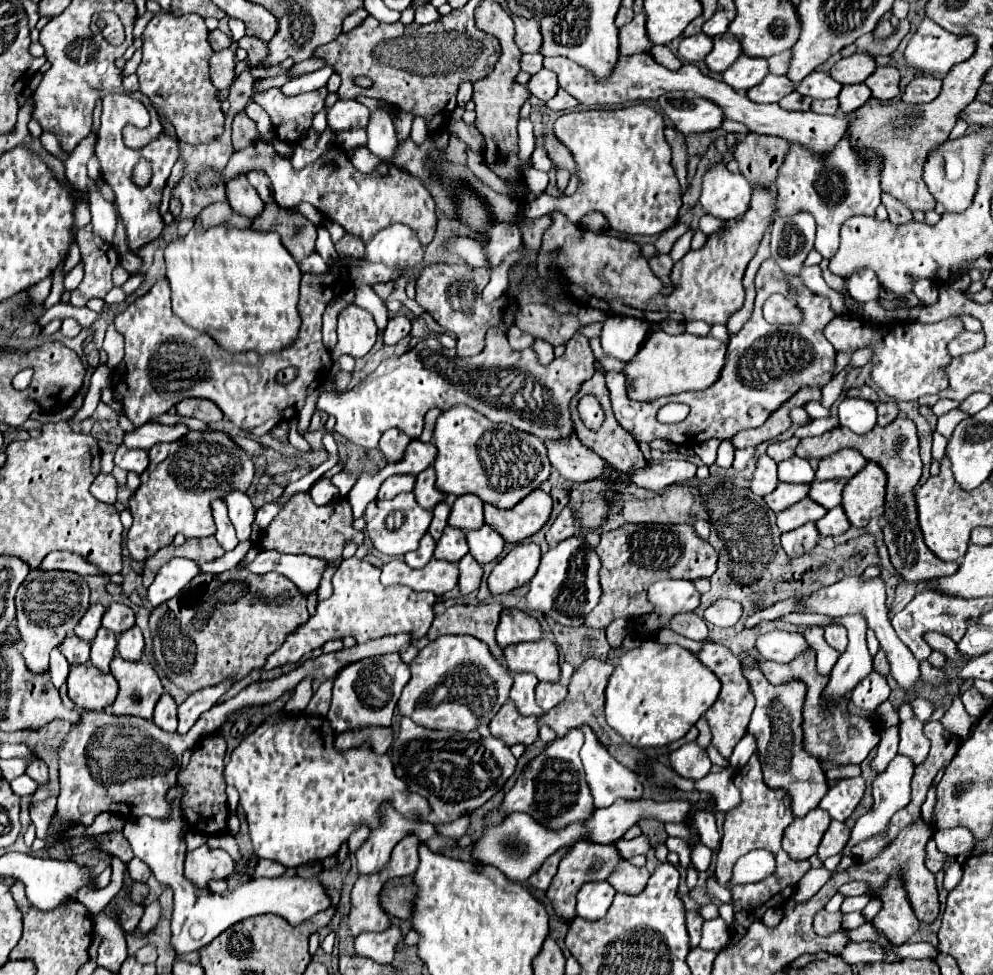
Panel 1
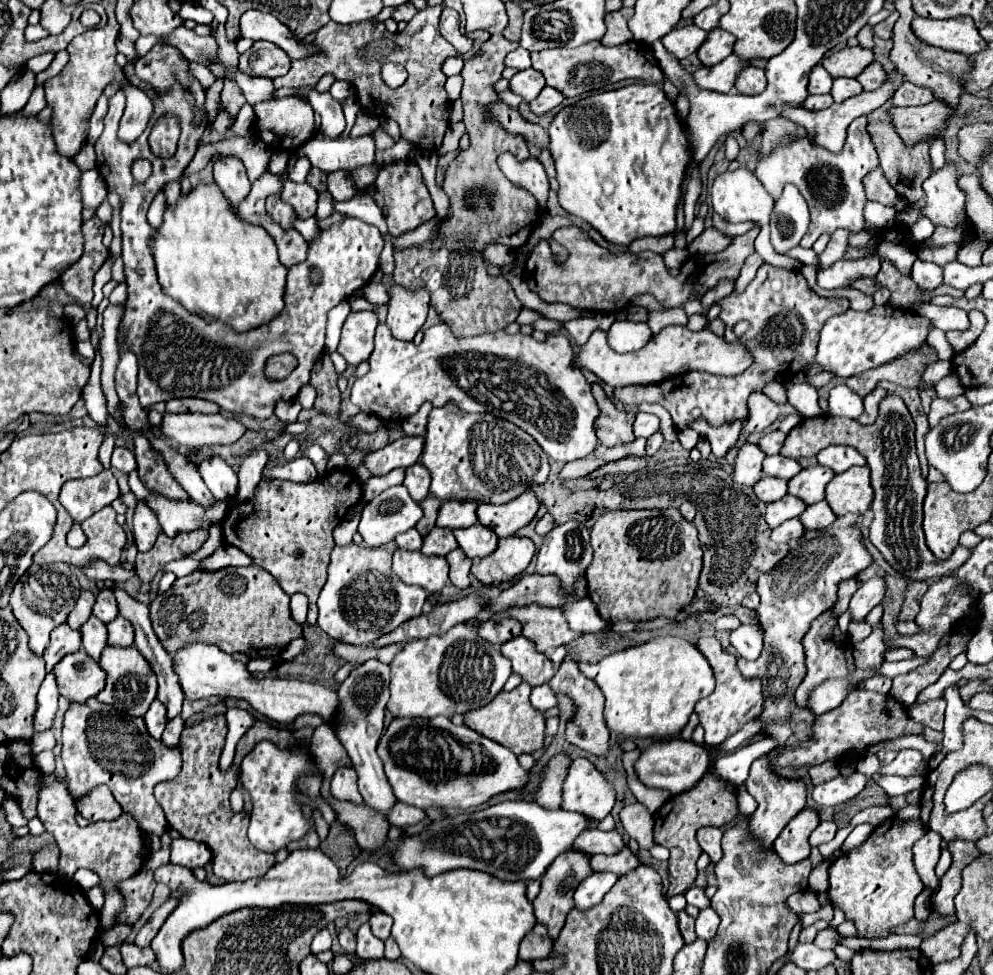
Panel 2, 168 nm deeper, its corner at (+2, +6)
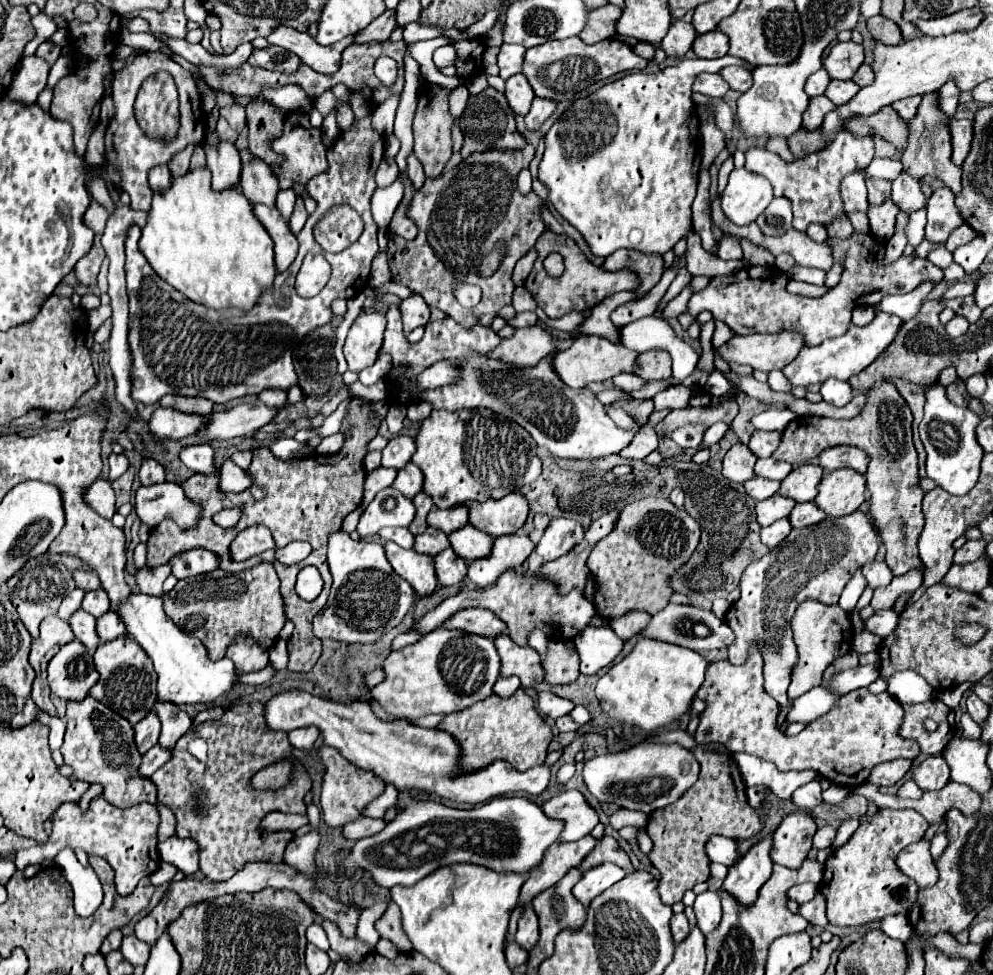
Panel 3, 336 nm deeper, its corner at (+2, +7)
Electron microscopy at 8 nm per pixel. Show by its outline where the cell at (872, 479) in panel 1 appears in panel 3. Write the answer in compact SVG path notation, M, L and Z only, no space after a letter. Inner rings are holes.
M836 469L822 477L814 503L830 517L854 513L864 503L866 479L850 469Z

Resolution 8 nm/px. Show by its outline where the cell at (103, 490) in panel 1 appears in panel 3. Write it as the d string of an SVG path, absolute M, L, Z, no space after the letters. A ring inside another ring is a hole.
M96 479L86 495L84 495L86 503L98 511L100 517L104 519L112 519L114 513L116 513L116 507L114 507L114 491L112 491L112 485L106 481L106 479Z

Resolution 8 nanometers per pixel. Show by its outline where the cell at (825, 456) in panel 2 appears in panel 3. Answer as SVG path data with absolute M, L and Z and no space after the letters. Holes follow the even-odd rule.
M850 445L830 447L830 449L822 451L816 461L826 471L836 471L836 469L848 467L848 469L854 469L864 475L868 469L868 453L860 451L858 447L850 447Z

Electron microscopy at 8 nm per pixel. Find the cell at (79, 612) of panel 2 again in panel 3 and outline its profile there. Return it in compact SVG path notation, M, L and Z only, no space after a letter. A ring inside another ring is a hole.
M74 589L74 591L70 591L70 593L64 597L64 601L60 603L60 607L58 607L58 617L64 619L64 621L68 621L70 615L72 615L74 611L80 609L82 597L84 597L84 591L82 591L82 589Z

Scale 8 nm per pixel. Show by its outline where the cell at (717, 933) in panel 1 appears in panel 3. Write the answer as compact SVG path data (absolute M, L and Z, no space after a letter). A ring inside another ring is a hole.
M712 889L700 893L696 897L696 903L694 903L694 911L696 911L696 917L698 917L698 929L708 935L710 931L714 931L720 923L720 917L722 917L722 907L720 907L720 895Z

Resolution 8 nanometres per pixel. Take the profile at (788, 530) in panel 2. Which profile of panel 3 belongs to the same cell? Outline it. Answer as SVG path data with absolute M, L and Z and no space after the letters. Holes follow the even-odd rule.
M780 519L780 521L768 525L768 527L764 527L764 529L760 531L760 541L762 541L768 549L774 549L774 547L778 547L778 543L788 535L790 529L792 529L792 527L790 527L788 519Z

